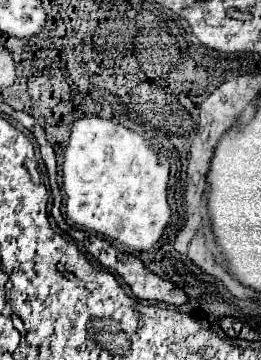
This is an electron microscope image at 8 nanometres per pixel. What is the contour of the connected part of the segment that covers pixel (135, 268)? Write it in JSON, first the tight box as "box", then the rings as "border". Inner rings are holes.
{"box":[90,237,188,305],"border":[[[94,237],[90,241],[90,253],[108,269],[116,271],[132,289],[134,297],[146,301],[164,301],[168,305],[188,303],[186,291],[172,285],[170,281],[160,279],[156,273],[148,271],[146,265],[134,255],[126,255],[120,249],[112,247],[108,241]]]}

